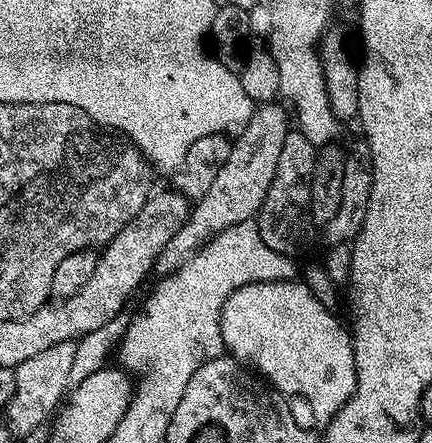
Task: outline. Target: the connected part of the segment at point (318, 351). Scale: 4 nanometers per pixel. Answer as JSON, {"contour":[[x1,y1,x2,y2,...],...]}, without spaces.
{"contour":[[299,279,247,284,226,298,220,315,222,342,227,355,259,374,277,392,288,398,301,396,313,418,326,426,356,389,352,333,332,313]]}

